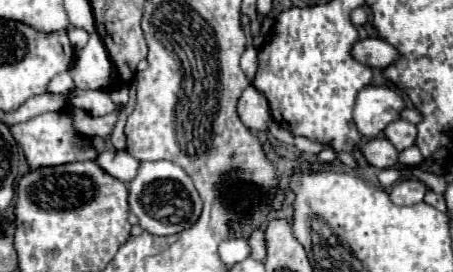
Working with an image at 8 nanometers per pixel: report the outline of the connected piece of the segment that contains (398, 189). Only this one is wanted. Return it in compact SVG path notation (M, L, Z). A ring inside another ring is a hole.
M403 179L391 187L389 195L391 195L391 201L397 205L415 205L415 203L423 201L425 193L427 193L427 187L421 181Z

